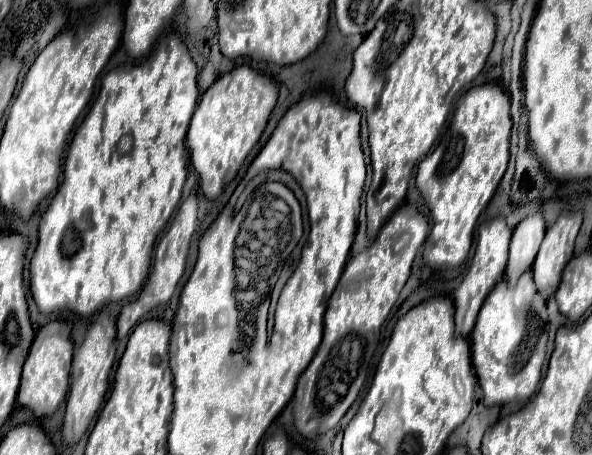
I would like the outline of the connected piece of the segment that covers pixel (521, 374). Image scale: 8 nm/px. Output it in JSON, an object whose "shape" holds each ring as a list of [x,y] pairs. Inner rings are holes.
{"shape":[[[525,271],[515,285],[501,279],[497,287],[485,299],[481,315],[477,317],[477,327],[471,335],[473,367],[483,389],[483,405],[527,401],[541,381],[541,369],[545,361],[547,345],[547,299],[549,295],[537,291],[531,271]]]}

